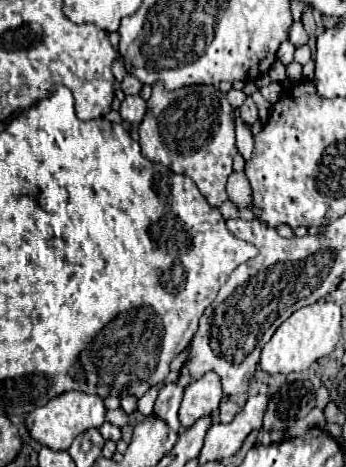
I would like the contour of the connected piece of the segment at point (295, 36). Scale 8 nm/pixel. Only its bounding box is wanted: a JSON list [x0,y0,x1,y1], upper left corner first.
[290,23,308,47]

